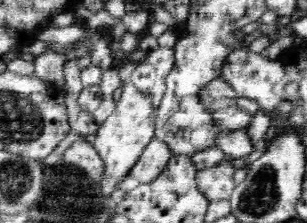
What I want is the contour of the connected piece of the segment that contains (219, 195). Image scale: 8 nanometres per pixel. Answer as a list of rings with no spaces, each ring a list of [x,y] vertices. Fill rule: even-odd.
[[[229,161],[196,171],[198,191],[209,201],[230,200],[236,187],[233,181],[234,172],[235,169]]]

